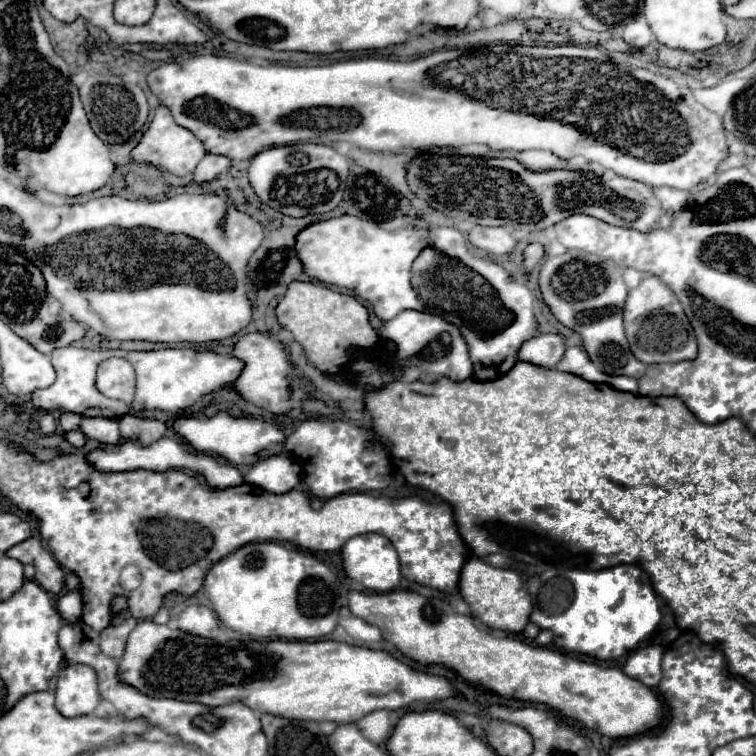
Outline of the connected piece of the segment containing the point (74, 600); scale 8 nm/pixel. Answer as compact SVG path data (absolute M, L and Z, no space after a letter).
M72 591L62 595L58 599L58 611L60 611L64 621L68 621L68 623L78 621L80 615L82 615L82 599L80 599L80 595L72 593Z

